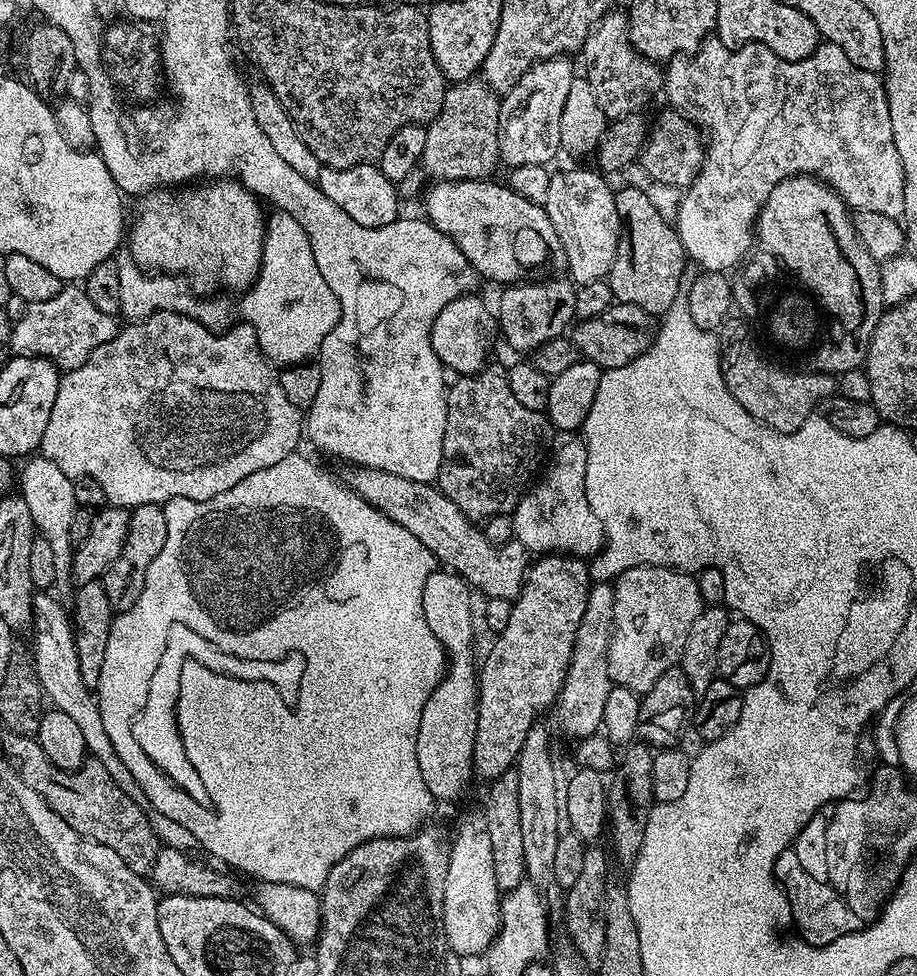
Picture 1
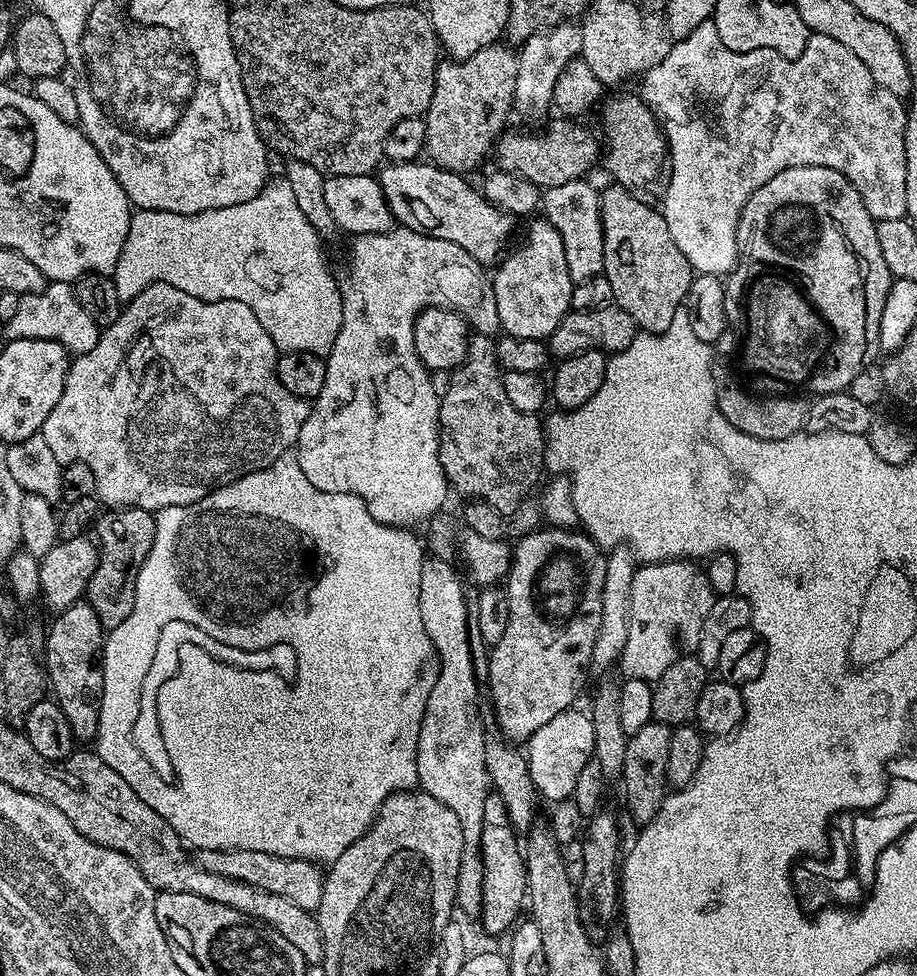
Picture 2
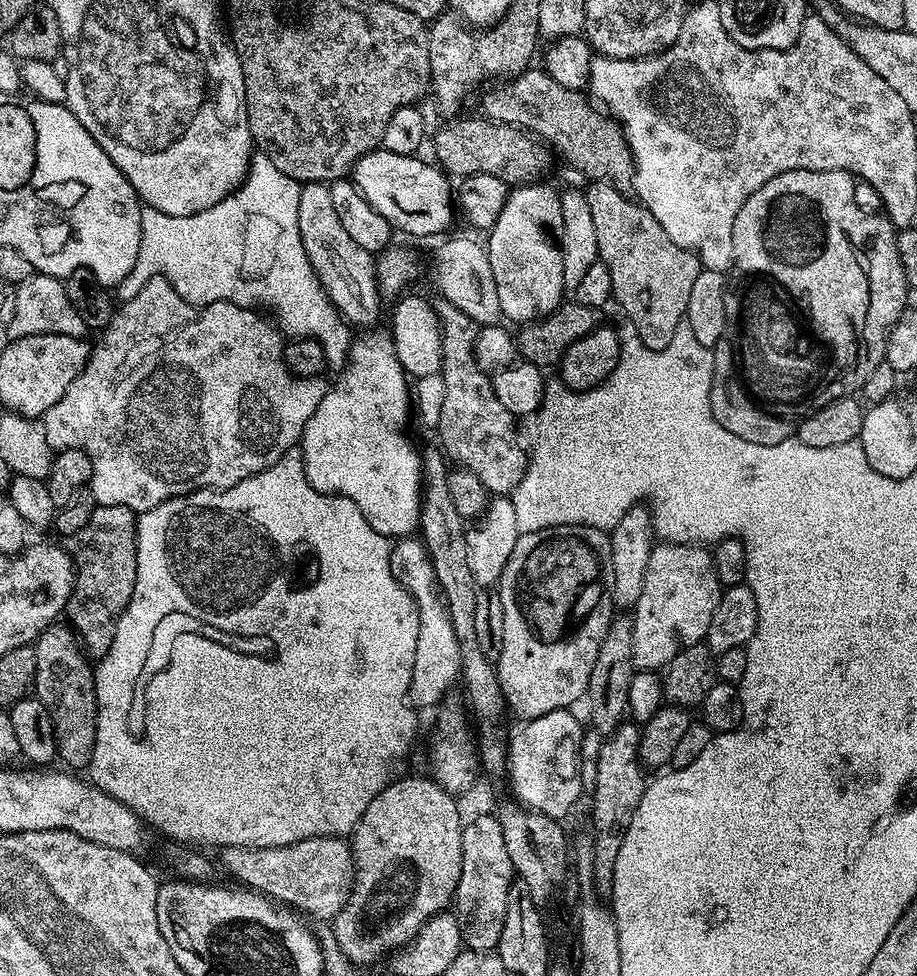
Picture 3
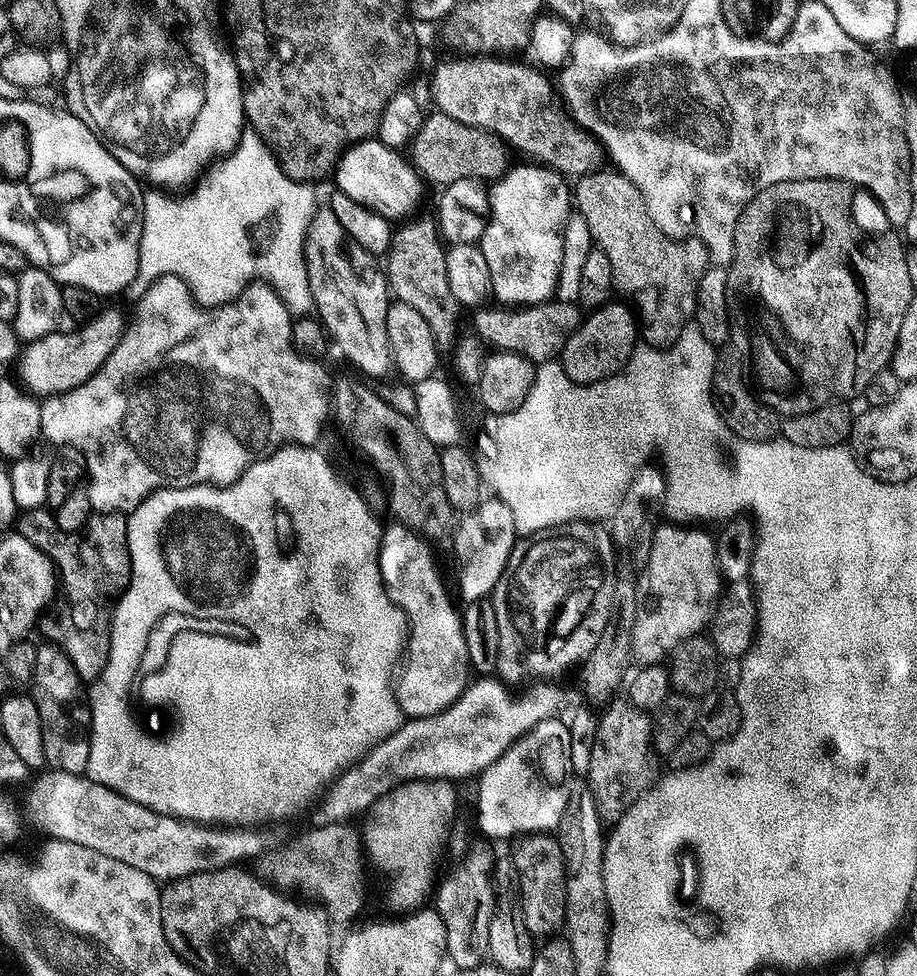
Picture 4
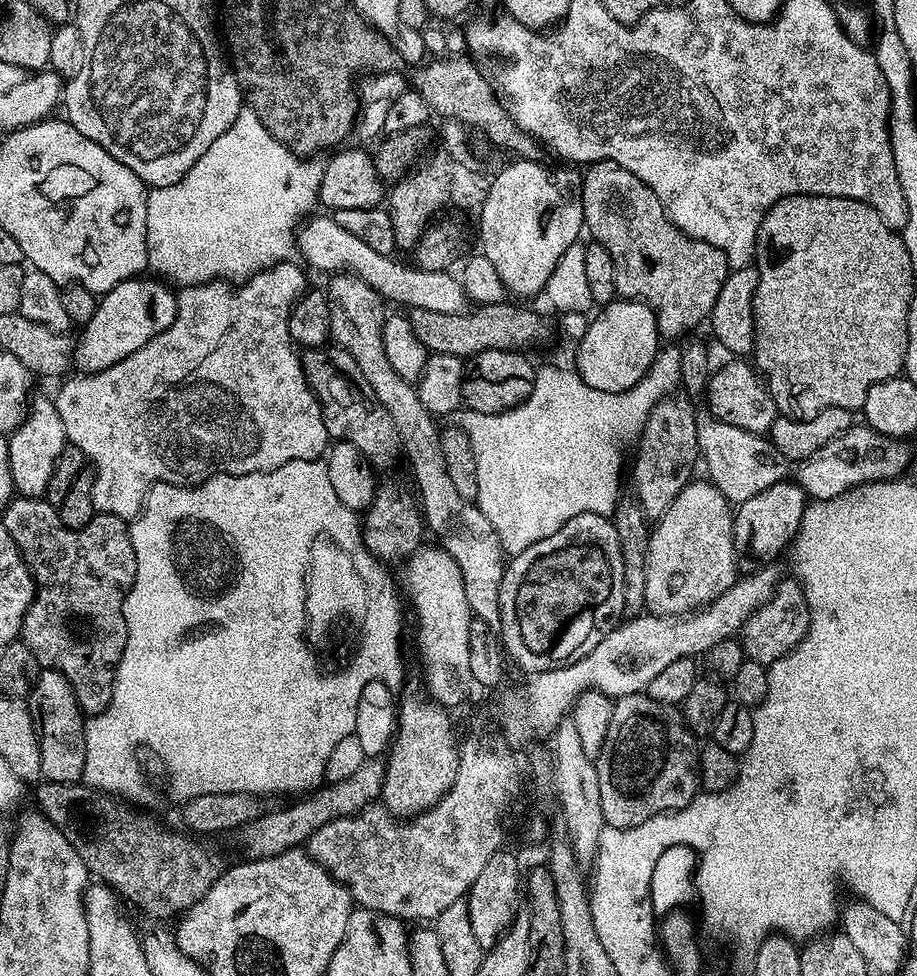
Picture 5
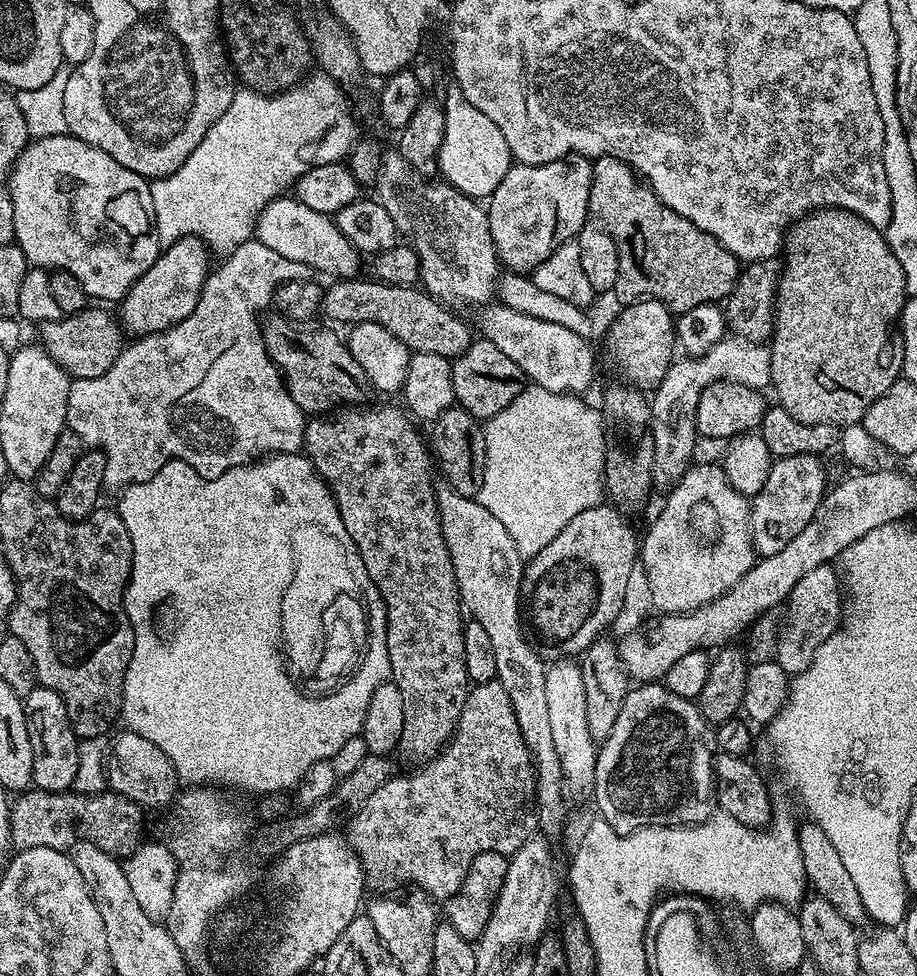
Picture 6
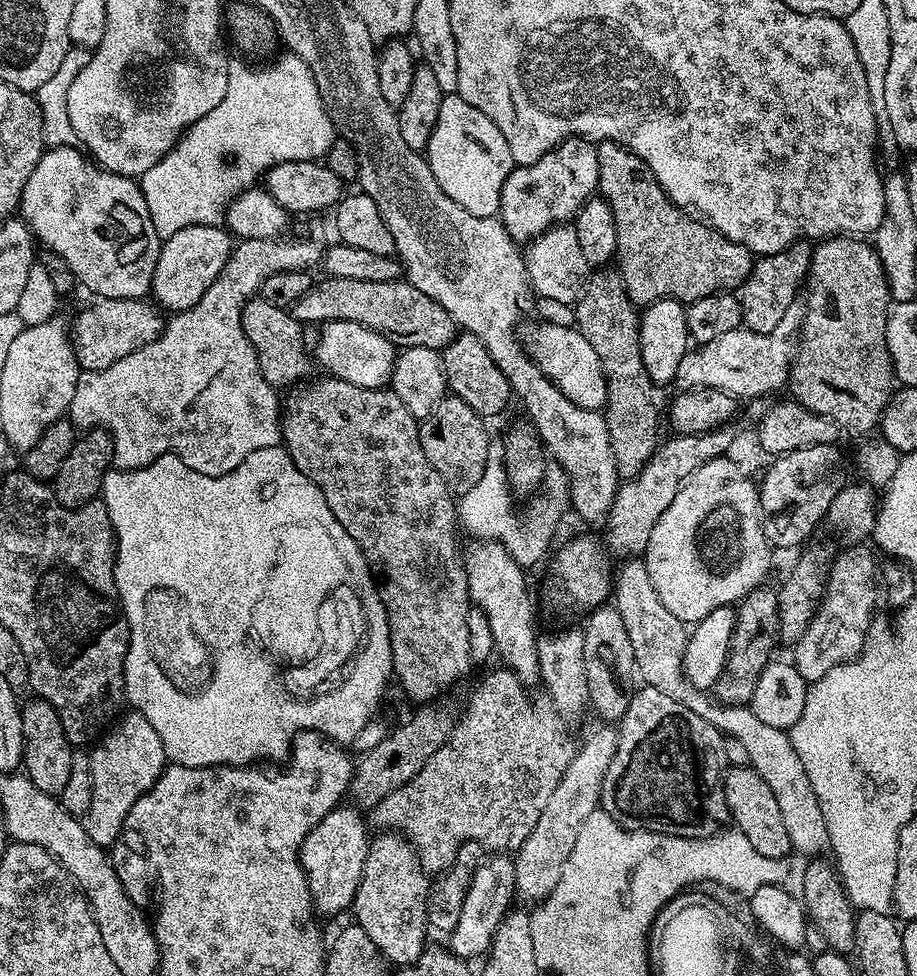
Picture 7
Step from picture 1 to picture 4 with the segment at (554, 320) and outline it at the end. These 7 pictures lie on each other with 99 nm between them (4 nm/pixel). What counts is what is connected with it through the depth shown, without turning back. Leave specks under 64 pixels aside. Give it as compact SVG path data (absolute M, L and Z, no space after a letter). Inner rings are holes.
M520 162L517 168L509 167L500 179L491 185L488 194L488 214L484 225L484 232L480 235L478 247L482 254L486 254L486 267L490 269L490 282L492 283L492 296L504 306L527 306L530 304L546 304L555 297L558 286L558 270L562 270L562 242L564 241L564 231L568 226L568 219L574 214L574 192L569 181L552 168L546 168L531 162Z

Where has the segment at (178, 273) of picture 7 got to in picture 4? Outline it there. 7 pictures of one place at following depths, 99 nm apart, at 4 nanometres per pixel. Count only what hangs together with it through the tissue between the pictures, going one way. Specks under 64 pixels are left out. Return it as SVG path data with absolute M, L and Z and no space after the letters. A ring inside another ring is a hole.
M118 309L97 311L91 320L83 321L70 332L55 332L41 340L31 341L18 362L19 379L30 392L40 398L74 390L103 366L125 336L126 323L124 324L124 316Z

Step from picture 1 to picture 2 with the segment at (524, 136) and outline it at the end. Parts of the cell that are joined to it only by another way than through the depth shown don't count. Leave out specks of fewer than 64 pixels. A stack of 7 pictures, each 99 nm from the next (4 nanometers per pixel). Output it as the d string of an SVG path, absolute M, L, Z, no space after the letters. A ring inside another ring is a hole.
M572 22L558 24L545 29L537 35L532 35L521 45L517 56L518 78L515 80L515 98L513 109L516 114L528 120L536 120L551 109L554 86L557 85L558 75L572 60L580 56L582 34L579 25Z

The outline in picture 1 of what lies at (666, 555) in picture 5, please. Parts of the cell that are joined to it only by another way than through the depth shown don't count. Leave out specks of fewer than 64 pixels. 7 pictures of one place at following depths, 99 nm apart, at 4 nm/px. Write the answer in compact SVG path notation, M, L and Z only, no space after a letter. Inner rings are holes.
M643 564L637 568L626 570L614 581L614 622L612 637L608 647L608 669L615 686L626 686L626 690L634 690L641 694L648 692L666 670L677 667L680 655L686 646L686 634L690 634L690 626L694 626L694 618L705 607L700 597L696 576L680 572L677 568L659 568L653 564Z

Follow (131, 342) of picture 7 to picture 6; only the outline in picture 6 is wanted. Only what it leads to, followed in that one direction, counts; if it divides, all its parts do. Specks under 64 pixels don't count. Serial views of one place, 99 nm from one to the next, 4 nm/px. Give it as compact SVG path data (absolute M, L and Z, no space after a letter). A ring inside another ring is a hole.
M89 306L72 316L61 315L58 320L39 325L39 347L50 354L50 358L54 358L54 362L58 362L58 366L62 366L64 373L72 380L98 378L106 374L126 347L126 336L117 317L100 308L103 307Z

